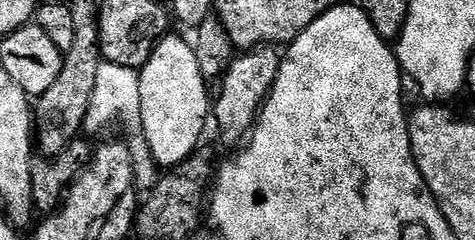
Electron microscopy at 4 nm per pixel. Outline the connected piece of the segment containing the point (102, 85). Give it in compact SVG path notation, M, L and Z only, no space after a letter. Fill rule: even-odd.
M101 62L98 65L98 81L94 84L94 97L90 97L88 117L84 120L84 131L104 131L115 123L121 123L127 136L126 142L132 154L132 168L137 184L144 189L151 188L158 178L158 166L152 159L146 137L141 134L142 98L139 93L140 71L134 67L123 67Z

